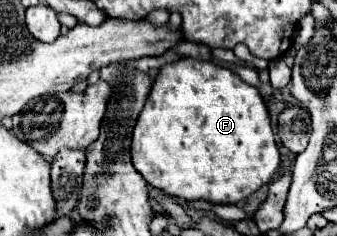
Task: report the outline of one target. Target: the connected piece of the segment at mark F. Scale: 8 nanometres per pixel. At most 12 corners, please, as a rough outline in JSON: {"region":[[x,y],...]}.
{"region":[[159,69],[133,129],[143,179],[231,205],[281,169],[257,87]]}

